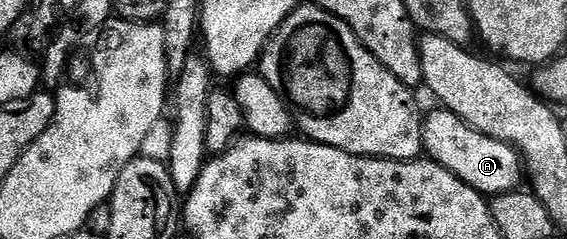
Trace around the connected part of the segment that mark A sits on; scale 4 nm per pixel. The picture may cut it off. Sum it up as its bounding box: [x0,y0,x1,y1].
[422,109,524,197]

